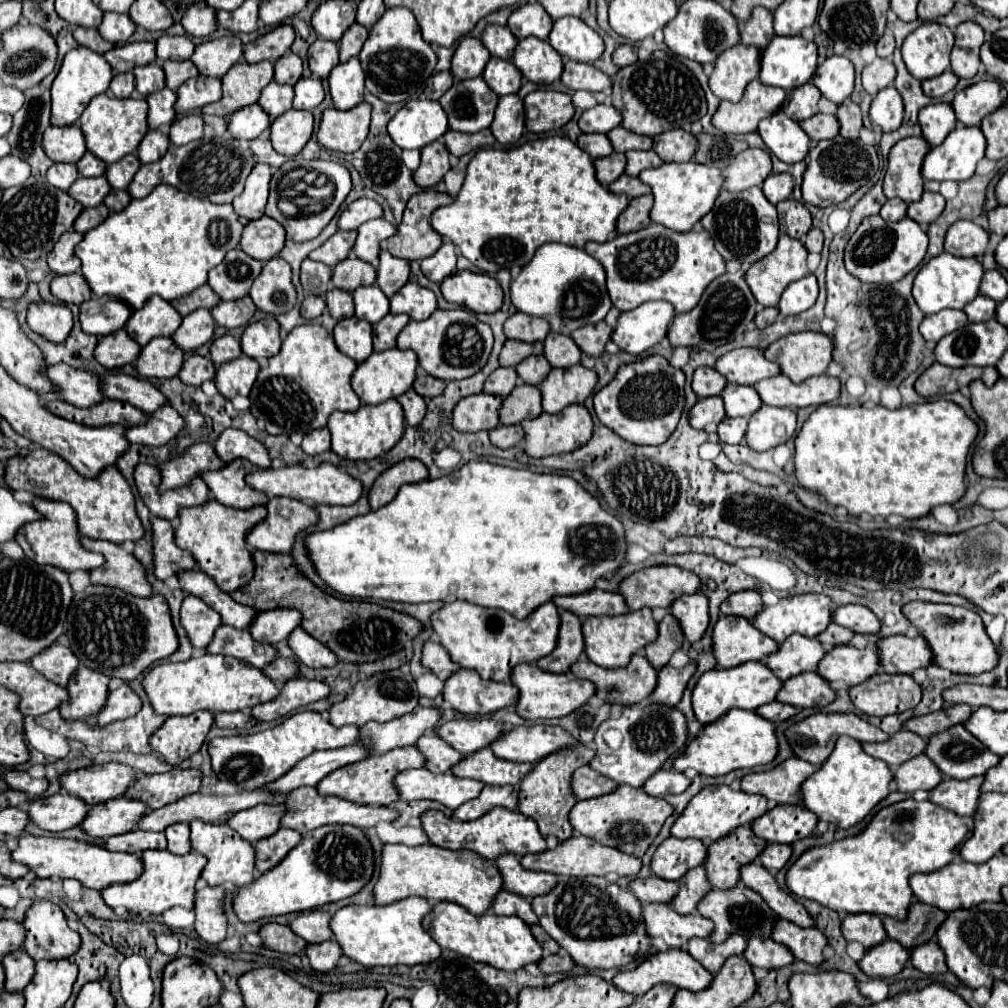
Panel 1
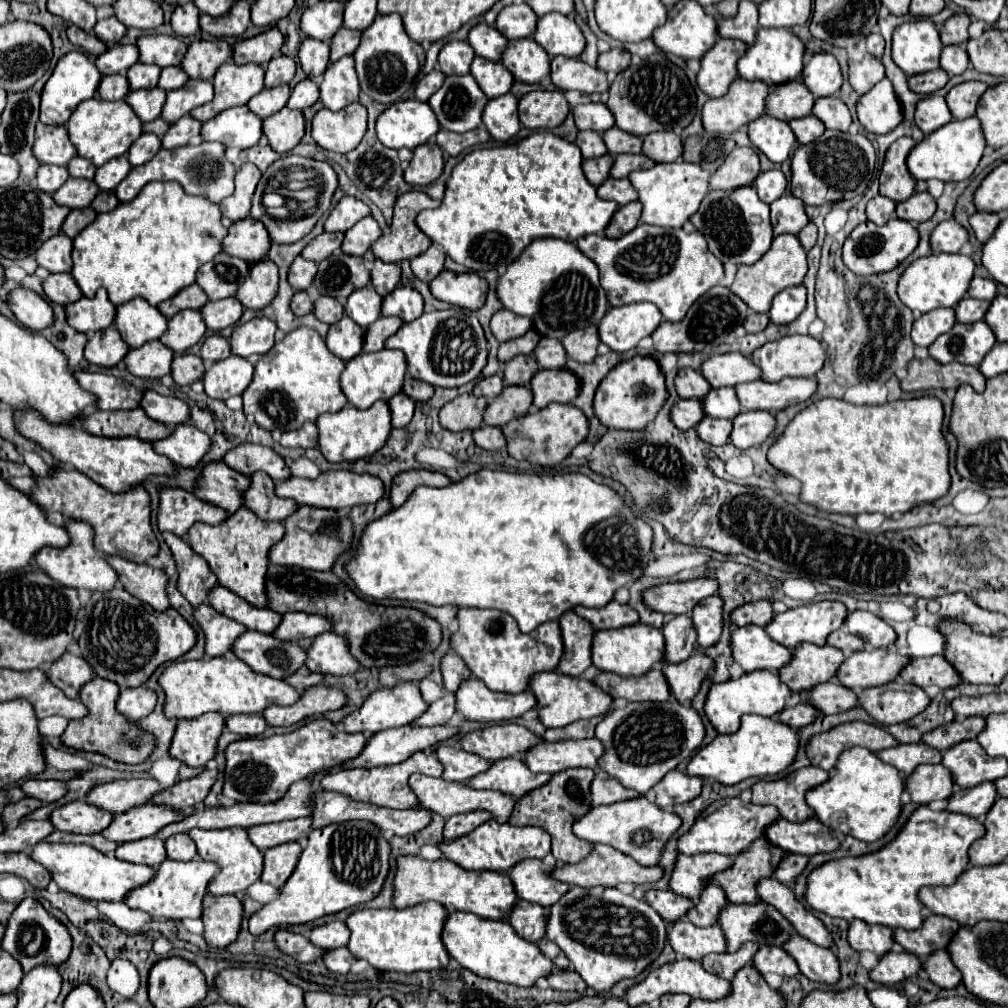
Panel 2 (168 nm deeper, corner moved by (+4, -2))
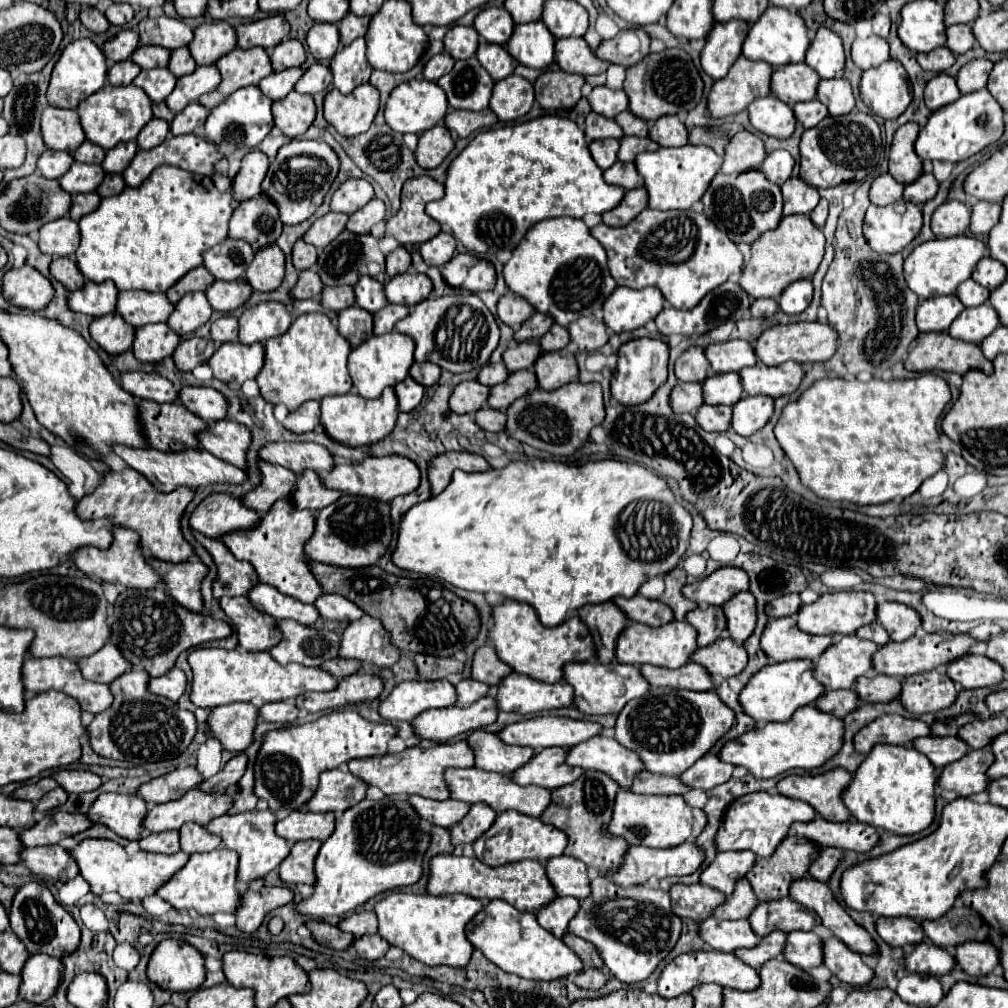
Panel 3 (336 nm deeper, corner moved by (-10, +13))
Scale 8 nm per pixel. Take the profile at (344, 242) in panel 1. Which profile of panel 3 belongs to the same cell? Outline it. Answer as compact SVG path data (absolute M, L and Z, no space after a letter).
M328 213L314 221L314 225L304 235L304 241L318 249L326 247L330 245L330 241L334 241L334 237L338 237L338 233L346 229L346 221L348 221L348 215L344 213Z

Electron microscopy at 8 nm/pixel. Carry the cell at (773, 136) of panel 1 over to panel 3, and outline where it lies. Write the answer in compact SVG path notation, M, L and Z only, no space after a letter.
M774 95L752 101L748 113L750 123L764 135L788 139L796 129L796 117L792 113L792 107L778 101Z

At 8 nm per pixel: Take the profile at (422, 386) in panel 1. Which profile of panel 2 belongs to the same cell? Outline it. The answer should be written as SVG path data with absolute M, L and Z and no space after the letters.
M406 376L402 390L404 390L404 394L410 396L414 402L426 402L428 398L432 398L434 386L424 384L422 380L414 380L412 376Z

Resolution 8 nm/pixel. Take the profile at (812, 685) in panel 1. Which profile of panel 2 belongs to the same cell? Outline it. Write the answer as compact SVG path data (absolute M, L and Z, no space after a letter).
M836 682L820 684L816 692L808 692L808 696L802 696L802 700L812 702L822 714L838 714L858 706L858 696L850 688Z

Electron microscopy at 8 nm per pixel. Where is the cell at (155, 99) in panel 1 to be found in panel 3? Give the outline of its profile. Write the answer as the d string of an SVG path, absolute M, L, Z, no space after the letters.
M148 69L140 71L140 75L134 79L134 85L142 87L154 103L160 103L168 97L168 93L174 91L176 77L168 69Z

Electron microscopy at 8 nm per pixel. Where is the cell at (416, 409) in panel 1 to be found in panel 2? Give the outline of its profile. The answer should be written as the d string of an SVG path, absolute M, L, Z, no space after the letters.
M398 392L396 396L392 396L388 400L388 406L390 406L394 428L404 428L414 416L414 402L408 400L408 396L404 396L404 392Z

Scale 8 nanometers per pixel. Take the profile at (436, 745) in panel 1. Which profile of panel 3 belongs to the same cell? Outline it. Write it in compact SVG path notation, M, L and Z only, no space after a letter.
M482 729L468 735L468 745L476 757L474 767L482 771L504 773L504 775L510 775L512 771L516 771L534 755L534 749L506 745L504 741L498 739L498 735Z

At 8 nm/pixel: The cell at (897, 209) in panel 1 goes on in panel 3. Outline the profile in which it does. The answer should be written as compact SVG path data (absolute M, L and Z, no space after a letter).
M884 173L874 179L870 187L870 201L874 205L890 205L902 199L902 191L904 191L904 185L898 183L890 173Z

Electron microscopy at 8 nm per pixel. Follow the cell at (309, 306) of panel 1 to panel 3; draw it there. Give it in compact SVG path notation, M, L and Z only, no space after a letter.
M306 269L300 273L296 287L292 289L294 299L308 299L308 297L320 297L322 293L322 281L316 271Z

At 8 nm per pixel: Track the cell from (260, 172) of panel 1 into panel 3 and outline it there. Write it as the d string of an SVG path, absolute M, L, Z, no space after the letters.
M254 149L254 151L246 153L242 159L242 167L232 181L232 197L236 201L248 201L248 199L256 197L262 191L260 185L266 177L268 165L270 165L270 161L262 151Z

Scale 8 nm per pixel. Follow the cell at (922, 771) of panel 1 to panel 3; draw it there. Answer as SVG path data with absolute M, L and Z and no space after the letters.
M976 749L962 757L962 761L954 761L946 765L946 769L940 771L938 785L942 789L956 791L962 797L968 797L970 793L986 791L986 769L992 765L994 755L990 749Z

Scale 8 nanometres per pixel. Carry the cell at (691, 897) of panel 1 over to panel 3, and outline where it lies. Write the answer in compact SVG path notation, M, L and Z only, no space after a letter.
M738 881L738 885L734 885L734 893L730 897L726 897L726 901L722 905L718 905L718 909L714 909L714 917L718 919L746 919L750 915L750 911L756 907L758 899L750 887L750 883Z

